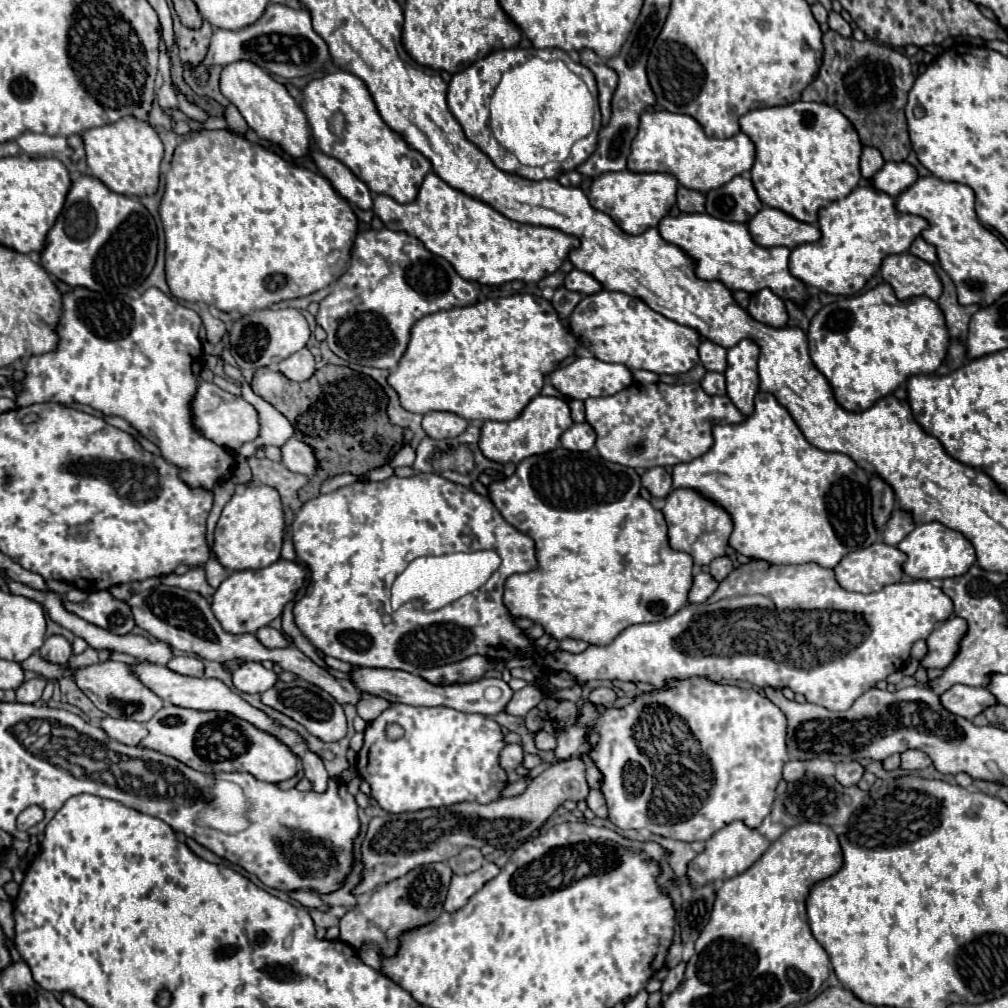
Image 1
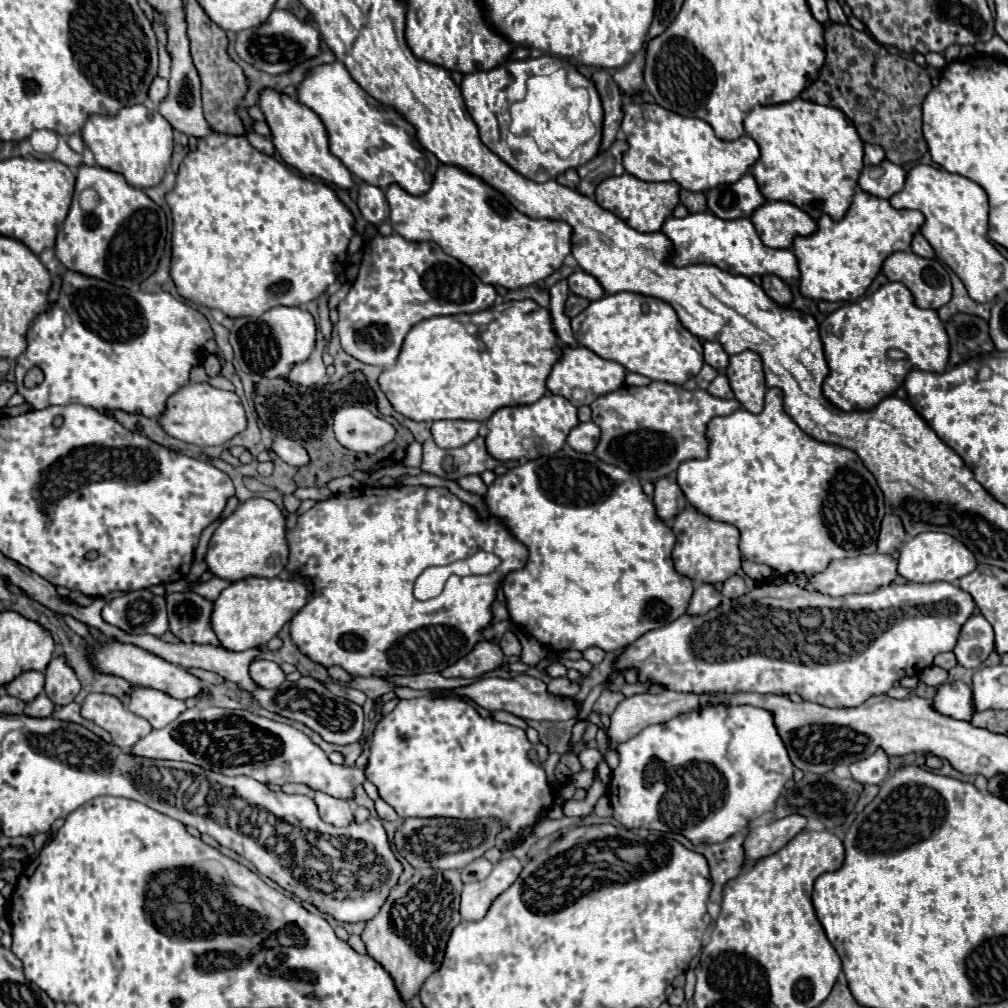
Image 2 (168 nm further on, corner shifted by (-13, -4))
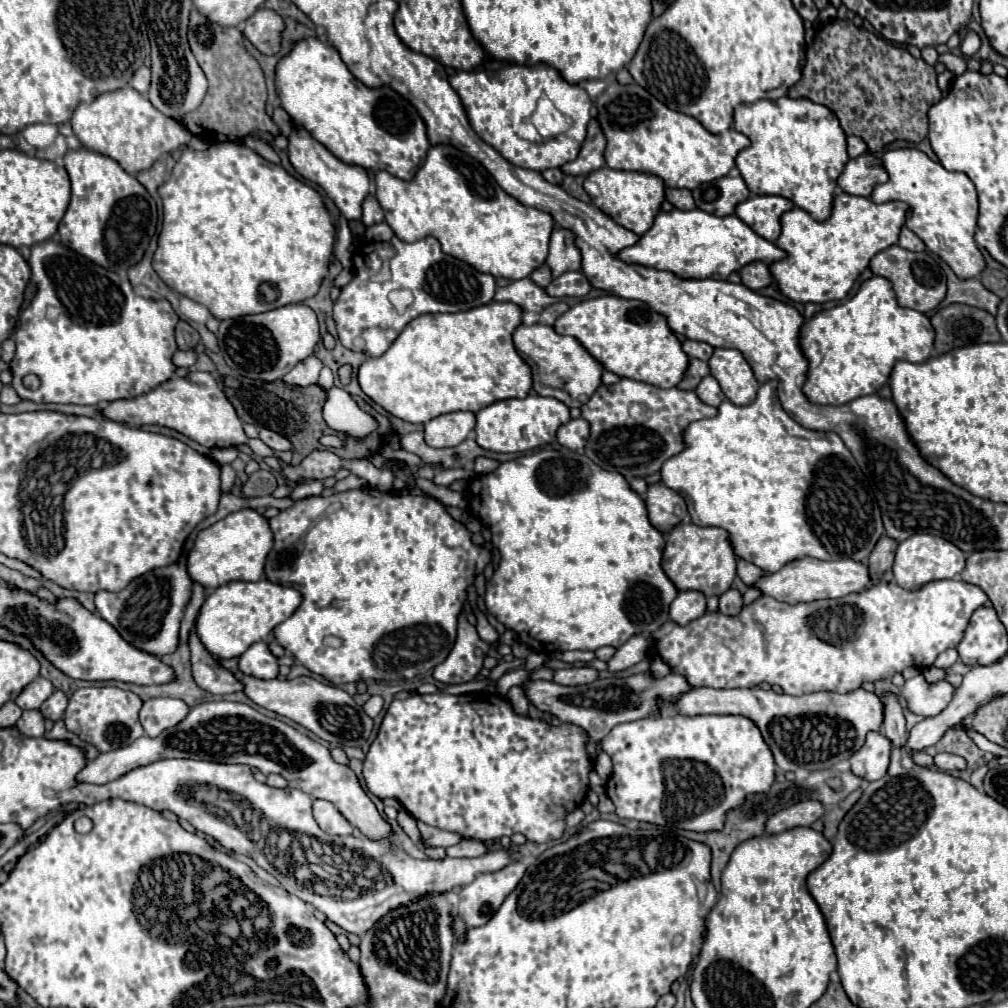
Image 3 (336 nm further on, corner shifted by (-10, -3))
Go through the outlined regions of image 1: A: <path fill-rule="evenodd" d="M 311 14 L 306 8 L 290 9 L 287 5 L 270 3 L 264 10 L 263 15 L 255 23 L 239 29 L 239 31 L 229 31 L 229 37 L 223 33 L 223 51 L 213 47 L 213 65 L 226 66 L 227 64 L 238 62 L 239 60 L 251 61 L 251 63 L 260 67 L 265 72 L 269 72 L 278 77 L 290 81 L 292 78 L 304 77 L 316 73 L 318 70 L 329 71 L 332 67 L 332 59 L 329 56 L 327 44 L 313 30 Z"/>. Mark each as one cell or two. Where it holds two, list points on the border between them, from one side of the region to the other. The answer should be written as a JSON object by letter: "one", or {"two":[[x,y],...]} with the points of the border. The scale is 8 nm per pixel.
{"A":"one"}

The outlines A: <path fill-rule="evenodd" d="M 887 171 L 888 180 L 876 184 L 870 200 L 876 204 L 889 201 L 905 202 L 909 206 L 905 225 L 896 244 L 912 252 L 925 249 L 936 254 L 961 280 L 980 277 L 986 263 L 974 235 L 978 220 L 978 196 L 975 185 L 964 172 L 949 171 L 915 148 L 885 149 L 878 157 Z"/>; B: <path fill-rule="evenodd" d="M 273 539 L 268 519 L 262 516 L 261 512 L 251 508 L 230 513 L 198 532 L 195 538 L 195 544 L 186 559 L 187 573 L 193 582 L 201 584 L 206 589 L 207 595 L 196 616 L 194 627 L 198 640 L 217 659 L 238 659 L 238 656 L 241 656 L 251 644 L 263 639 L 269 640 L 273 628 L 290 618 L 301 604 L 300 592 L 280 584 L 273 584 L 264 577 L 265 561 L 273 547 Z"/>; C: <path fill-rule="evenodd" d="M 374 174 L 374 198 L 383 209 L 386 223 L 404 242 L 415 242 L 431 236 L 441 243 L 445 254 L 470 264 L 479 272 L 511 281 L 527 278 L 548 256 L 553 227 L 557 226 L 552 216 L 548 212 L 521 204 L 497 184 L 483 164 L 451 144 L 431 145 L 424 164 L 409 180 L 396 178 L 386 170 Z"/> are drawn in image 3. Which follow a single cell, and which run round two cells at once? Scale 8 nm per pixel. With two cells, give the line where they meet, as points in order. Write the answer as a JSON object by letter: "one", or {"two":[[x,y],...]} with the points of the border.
{"A":{"two":[[904,226],[918,235],[926,248]]},"B":{"two":[[263,577],[255,581],[228,581],[207,592]]},"C":"one"}

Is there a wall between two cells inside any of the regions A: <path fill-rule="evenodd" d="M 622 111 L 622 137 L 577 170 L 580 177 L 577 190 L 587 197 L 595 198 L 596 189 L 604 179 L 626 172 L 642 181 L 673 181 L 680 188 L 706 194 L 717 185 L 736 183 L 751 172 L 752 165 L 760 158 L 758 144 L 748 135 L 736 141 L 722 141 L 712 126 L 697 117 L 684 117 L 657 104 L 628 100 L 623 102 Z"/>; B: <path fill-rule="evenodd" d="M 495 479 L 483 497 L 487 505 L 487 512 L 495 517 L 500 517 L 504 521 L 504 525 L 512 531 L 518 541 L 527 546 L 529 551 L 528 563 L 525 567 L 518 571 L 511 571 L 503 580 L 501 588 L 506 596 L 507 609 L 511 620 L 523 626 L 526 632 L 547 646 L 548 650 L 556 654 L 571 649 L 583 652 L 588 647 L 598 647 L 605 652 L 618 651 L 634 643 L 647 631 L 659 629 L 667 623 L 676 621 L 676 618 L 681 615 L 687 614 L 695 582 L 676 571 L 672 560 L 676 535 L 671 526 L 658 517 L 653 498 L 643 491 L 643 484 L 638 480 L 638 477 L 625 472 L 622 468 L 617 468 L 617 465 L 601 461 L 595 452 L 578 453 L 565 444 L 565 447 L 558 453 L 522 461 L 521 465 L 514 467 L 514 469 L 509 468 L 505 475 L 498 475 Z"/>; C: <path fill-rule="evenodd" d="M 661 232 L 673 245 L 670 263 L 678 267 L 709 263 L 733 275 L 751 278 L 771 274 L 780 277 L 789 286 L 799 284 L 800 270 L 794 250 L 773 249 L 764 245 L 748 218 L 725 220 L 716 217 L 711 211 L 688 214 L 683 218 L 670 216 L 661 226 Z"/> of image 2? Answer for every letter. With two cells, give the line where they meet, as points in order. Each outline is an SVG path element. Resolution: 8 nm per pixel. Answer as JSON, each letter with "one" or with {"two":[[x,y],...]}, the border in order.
{"A":{"two":[[622,137],[628,145],[621,159],[623,168],[626,171]]},"B":"one","C":"one"}

